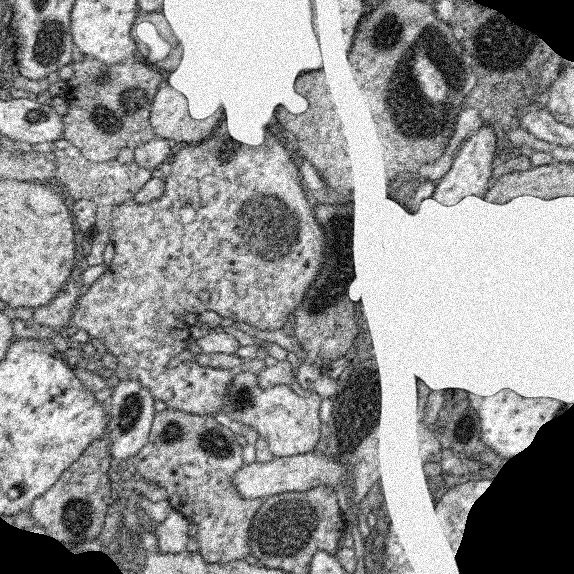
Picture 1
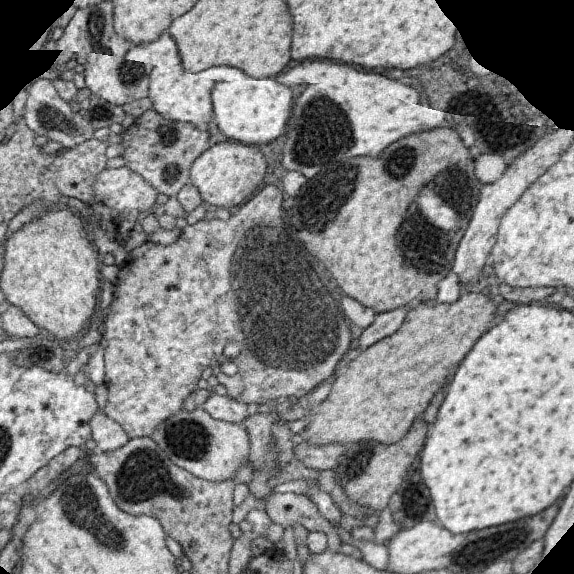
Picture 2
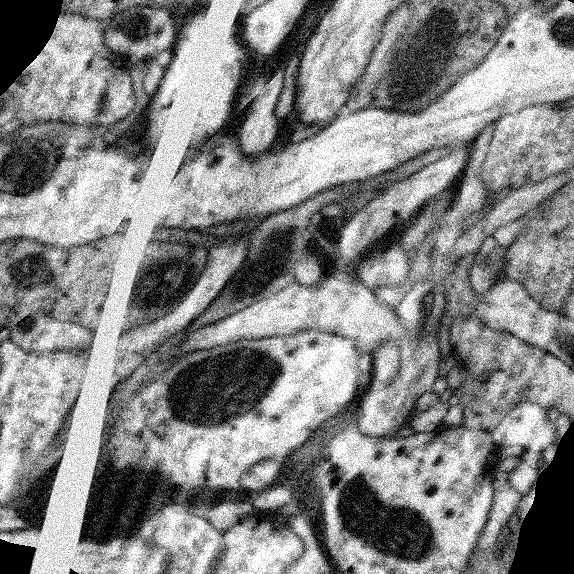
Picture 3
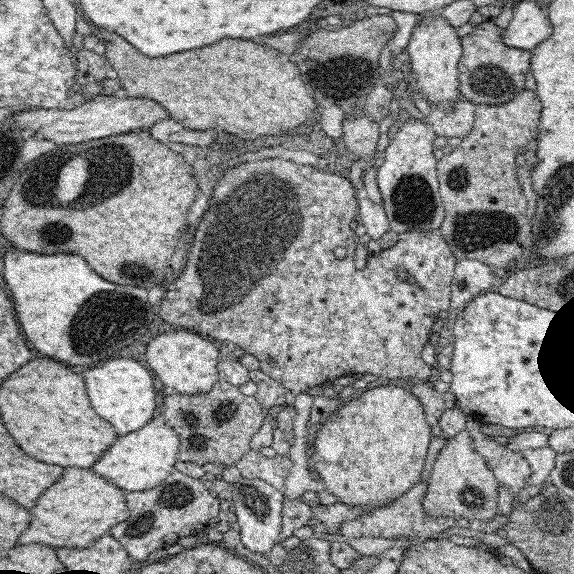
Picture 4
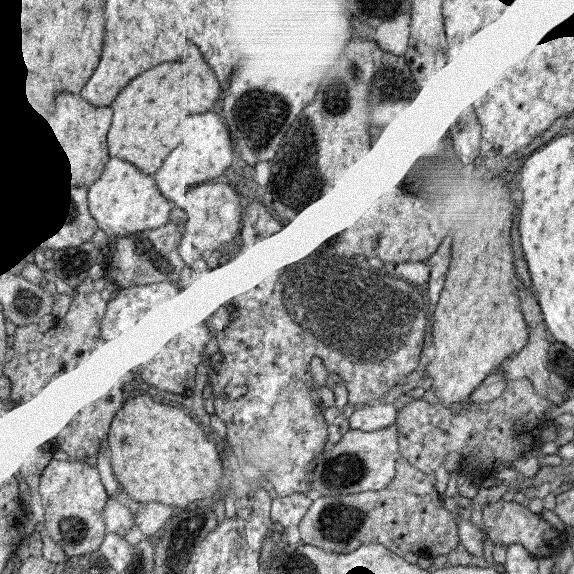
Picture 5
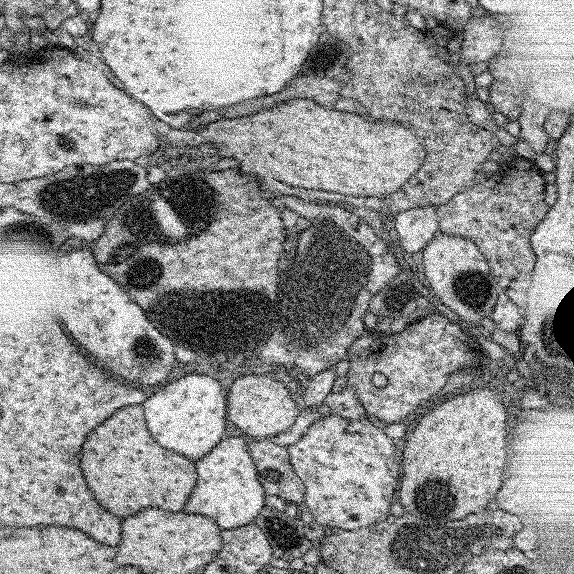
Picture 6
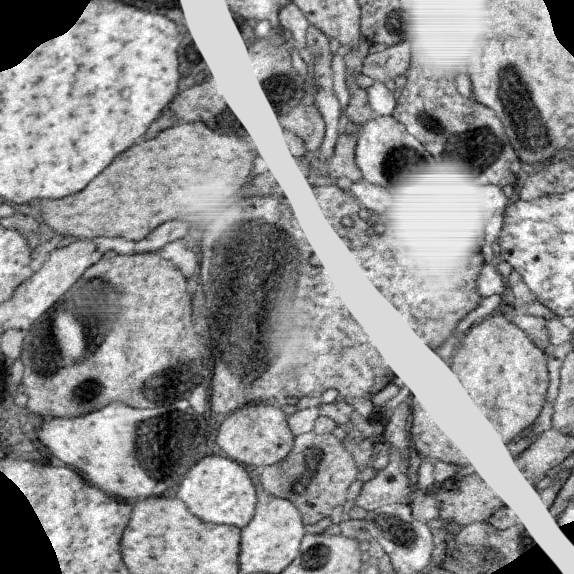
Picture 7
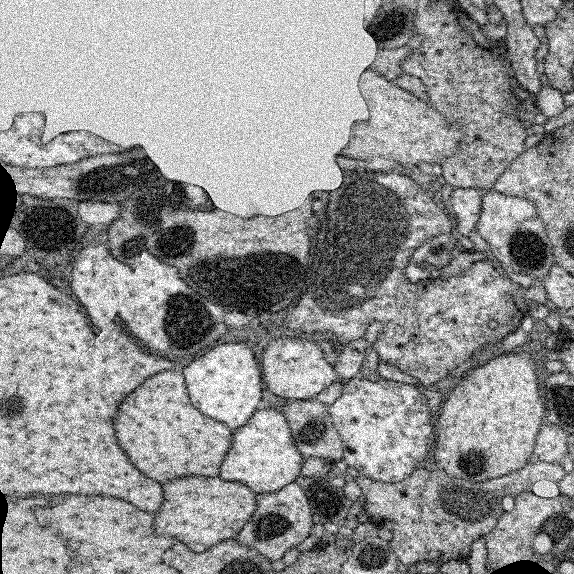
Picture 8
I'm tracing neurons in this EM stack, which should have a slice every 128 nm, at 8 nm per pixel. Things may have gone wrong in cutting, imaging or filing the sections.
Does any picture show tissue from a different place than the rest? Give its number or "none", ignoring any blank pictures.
3

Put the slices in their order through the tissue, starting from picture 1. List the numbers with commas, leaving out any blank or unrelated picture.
1, 4, 7, 2, 5, 8, 6

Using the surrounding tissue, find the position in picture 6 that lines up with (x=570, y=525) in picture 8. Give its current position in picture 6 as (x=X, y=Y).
(x=521, y=570)

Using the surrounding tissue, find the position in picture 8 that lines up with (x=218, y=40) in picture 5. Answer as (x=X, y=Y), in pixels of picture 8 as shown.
(x=106, y=374)

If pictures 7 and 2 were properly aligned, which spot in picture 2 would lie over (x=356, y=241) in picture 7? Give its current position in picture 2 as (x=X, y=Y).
(x=226, y=353)

